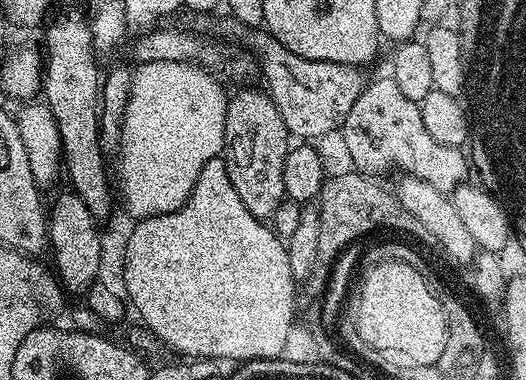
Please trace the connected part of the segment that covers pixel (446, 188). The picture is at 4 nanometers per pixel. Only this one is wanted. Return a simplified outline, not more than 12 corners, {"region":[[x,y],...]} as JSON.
{"region":[[391,75],[369,79],[342,125],[351,167],[465,183],[465,153],[442,146]]}

